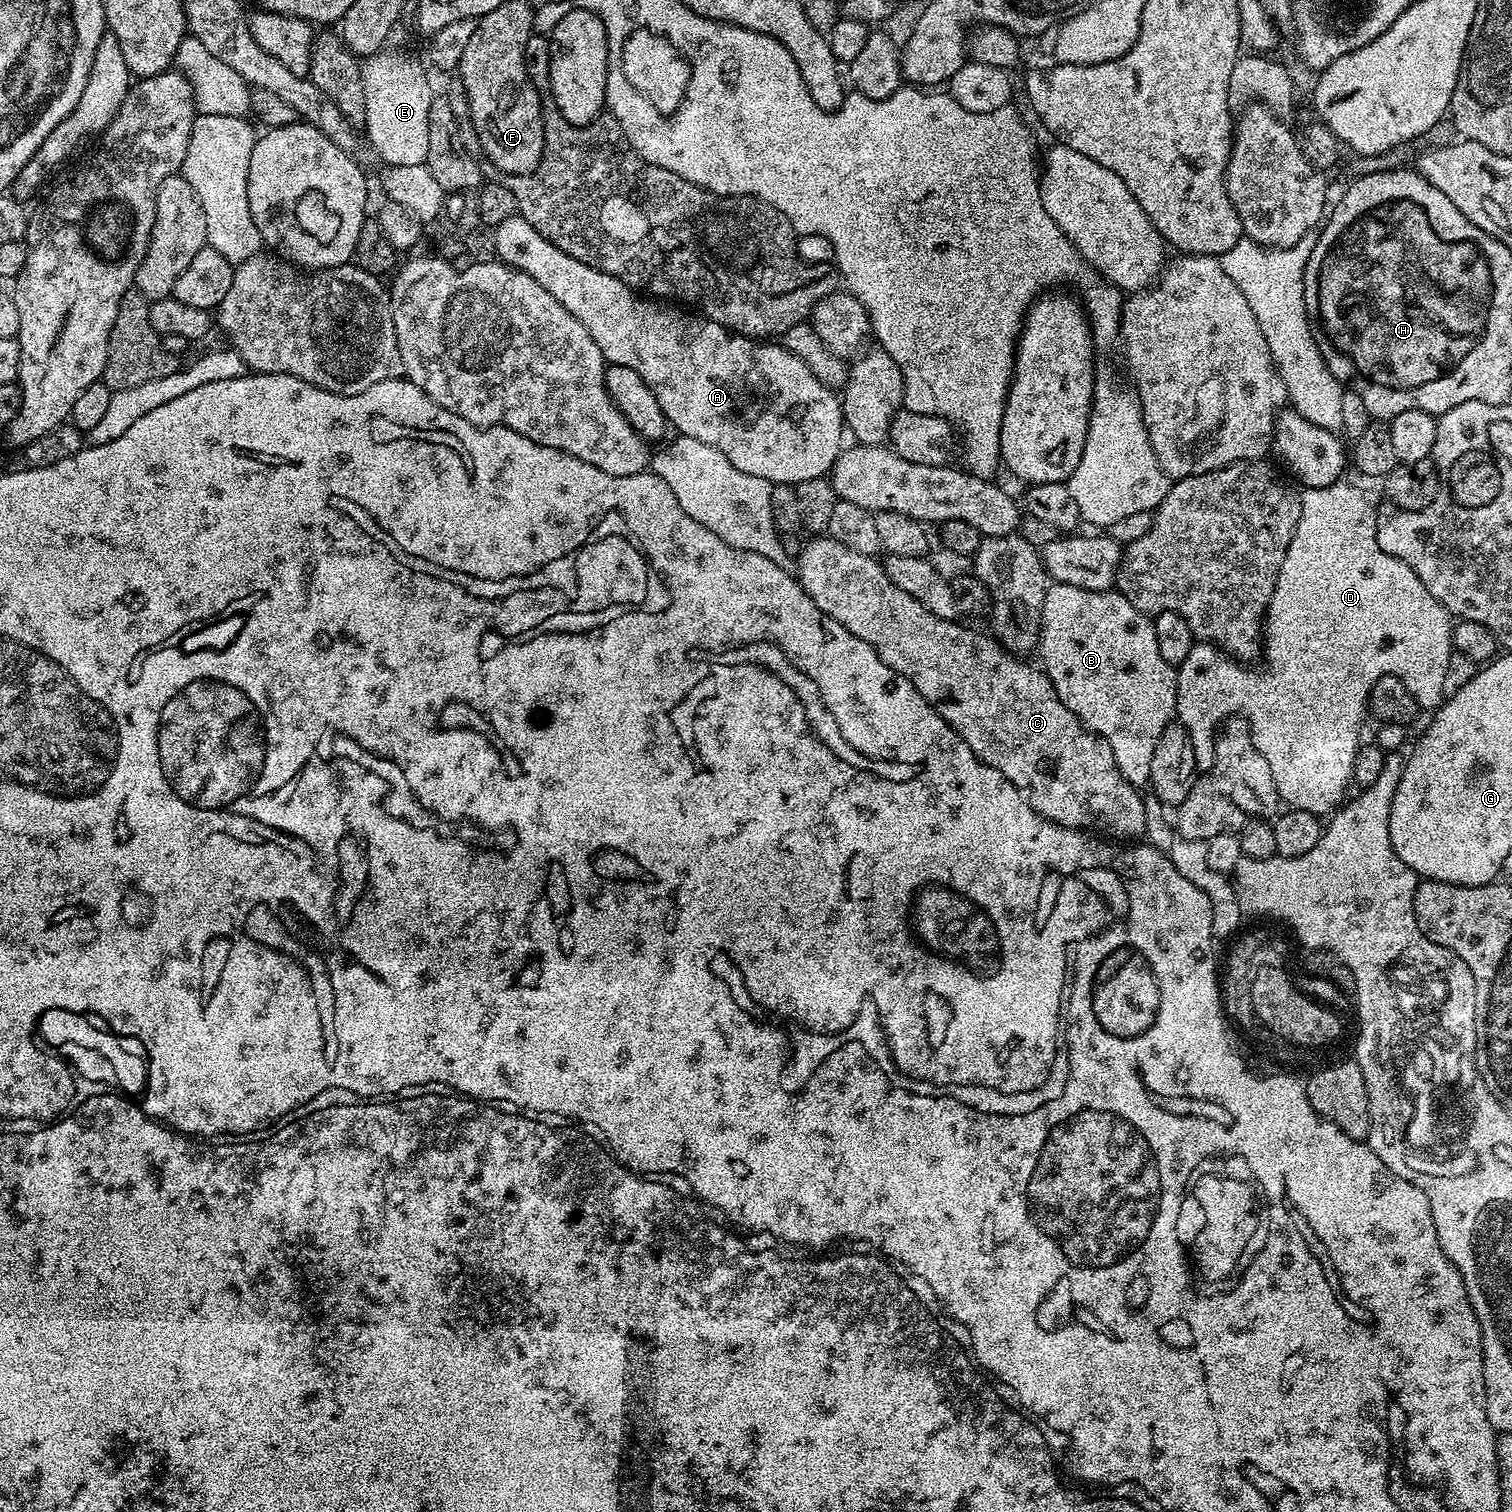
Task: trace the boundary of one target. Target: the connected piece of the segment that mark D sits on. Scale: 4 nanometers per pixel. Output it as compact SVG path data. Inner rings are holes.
M1341 482L1339 484L1331 484L1325 488L1304 488L1300 498L1300 521L1298 526L1294 530L1294 538L1290 542L1290 546L1286 550L1286 558L1282 558L1280 563L1280 573L1278 574L1278 582L1274 586L1274 594L1270 598L1268 603L1268 612L1264 615L1264 627L1262 629L1262 656L1263 659L1268 659L1268 665L1265 668L1252 668L1256 666L1245 666L1243 663L1237 662L1232 659L1226 652L1220 651L1215 644L1205 644L1203 642L1197 642L1190 650L1190 654L1186 654L1186 662L1182 662L1176 668L1177 678L1177 698L1176 698L1176 712L1175 719L1182 725L1190 734L1190 742L1194 746L1194 758L1197 762L1203 761L1206 756L1206 749L1215 741L1218 735L1218 729L1223 725L1224 721L1229 718L1243 718L1248 723L1248 729L1252 731L1252 741L1254 746L1258 746L1258 754L1262 754L1262 758L1266 758L1267 764L1270 765L1270 774L1274 774L1274 786L1278 790L1281 801L1288 808L1297 808L1298 810L1306 810L1310 814L1321 818L1328 818L1333 815L1345 803L1344 788L1348 783L1352 781L1352 771L1354 770L1354 754L1360 749L1361 741L1357 740L1336 740L1336 724L1340 728L1352 728L1355 724L1360 724L1366 717L1368 712L1368 695L1370 690L1374 686L1374 682L1378 682L1378 678L1383 676L1396 676L1406 686L1406 690L1410 690L1410 694L1414 694L1417 705L1424 710L1435 710L1444 703L1446 697L1442 690L1442 682L1446 678L1446 670L1448 669L1448 663L1452 657L1454 651L1452 646L1452 630L1454 627L1453 617L1444 609L1443 606L1434 598L1434 594L1430 594L1430 590L1426 590L1426 586L1422 586L1422 582L1418 578L1418 574L1414 574L1414 570L1410 570L1410 566L1406 566L1406 562L1402 562L1398 558L1394 558L1390 554L1386 554L1382 550L1382 546L1378 546L1378 538L1376 537L1376 508L1374 504L1371 504L1362 493L1356 488L1351 488L1347 482Z

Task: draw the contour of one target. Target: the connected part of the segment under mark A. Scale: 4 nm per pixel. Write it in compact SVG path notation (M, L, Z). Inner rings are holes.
M519 214L506 218L506 222L502 222L494 229L494 236L496 236L494 245L497 257L503 263L517 268L519 272L530 274L530 278L534 278L538 282L538 286L550 290L550 294L554 294L554 298L558 298L560 305L566 310L570 310L574 314L574 318L578 318L578 322L582 322L582 326L586 326L586 330L590 330L590 338L594 338L594 342L598 342L598 350L602 350L608 364L630 366L630 370L634 370L640 375L642 382L646 382L646 386L654 394L654 398L658 398L658 406L662 406L665 421L671 427L673 424L679 435L698 438L698 442L706 442L706 446L714 446L714 450L722 450L722 454L726 454L726 458L730 458L730 462L734 462L734 466L738 466L738 470L742 470L742 474L754 474L754 478L766 478L773 485L790 484L795 486L810 478L827 477L831 473L832 463L840 456L842 445L845 443L845 441L843 442L844 436L846 440L841 397L833 389L818 382L818 378L814 378L814 374L810 374L810 366L806 366L806 362L794 358L794 354L790 354L779 343L757 342L755 339L729 332L728 329L722 327L718 322L708 319L707 316L699 314L683 316L680 313L683 311L679 307L665 306L663 303L641 298L618 278L597 268L586 266L582 262L578 262L578 258L570 258L570 254L558 250L558 246L554 246L549 240L542 238L542 234L538 234L538 230L534 230L534 226L530 226L530 222L526 222L526 218Z

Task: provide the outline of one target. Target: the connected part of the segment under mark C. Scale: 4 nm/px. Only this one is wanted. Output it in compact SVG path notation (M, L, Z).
M816 534L809 540L812 541L801 550L800 557L798 555L795 557L794 575L800 581L802 590L814 602L814 606L818 606L818 610L822 610L822 614L830 614L830 618L834 618L834 622L846 626L846 630L850 630L850 634L862 638L862 642L871 644L878 654L878 658L882 662L886 662L886 666L890 666L890 670L907 676L909 682L918 690L918 694L922 694L922 698L926 698L928 705L962 737L966 746L970 746L970 750L974 750L978 759L994 766L994 770L1001 772L1015 788L1019 788L1021 792L1027 795L1028 803L1039 816L1045 816L1047 820L1053 820L1055 824L1060 824L1063 828L1079 828L1091 830L1093 833L1100 832L1096 834L1103 834L1105 837L1115 838L1120 842L1135 841L1132 840L1135 836L1143 834L1144 827L1148 824L1148 812L1144 809L1144 800L1139 796L1138 788L1116 768L1114 751L1110 748L1109 742L1085 727L1083 721L1066 708L1045 671L1037 667L1036 664L1034 666L1027 664L1024 660L1019 660L1016 657L1019 655L1013 654L1003 644L993 639L991 635L985 634L983 636L982 633L975 632L972 628L963 628L960 622L956 620L943 620L930 614L930 610L926 606L922 606L922 602L918 602L918 598L910 598L910 594L906 594L906 590L898 590L898 586L894 586L894 582L890 582L883 563L876 556L858 554L854 550L850 550L850 546L842 546L842 542L838 542L834 537L827 534Z

